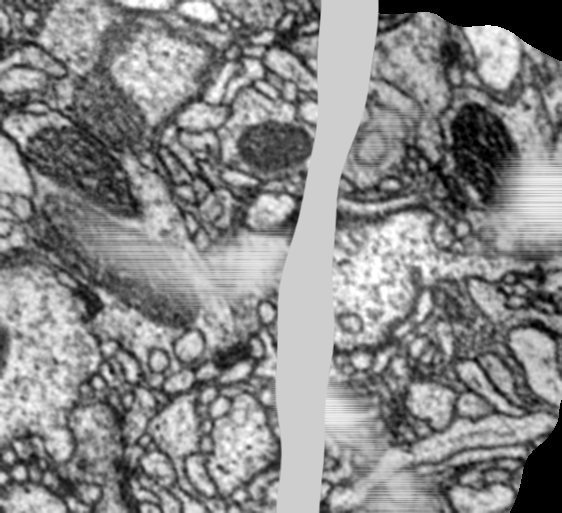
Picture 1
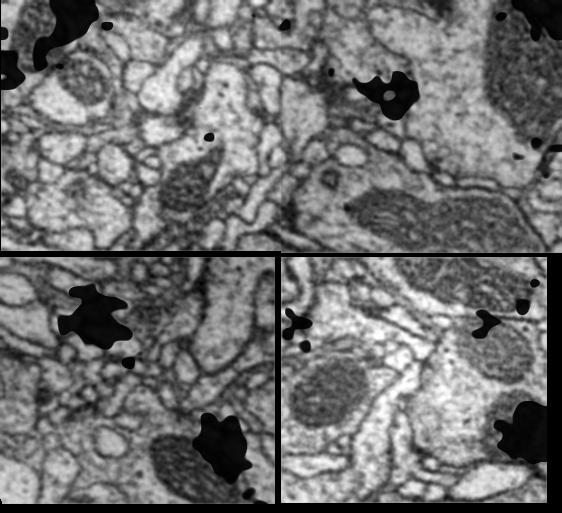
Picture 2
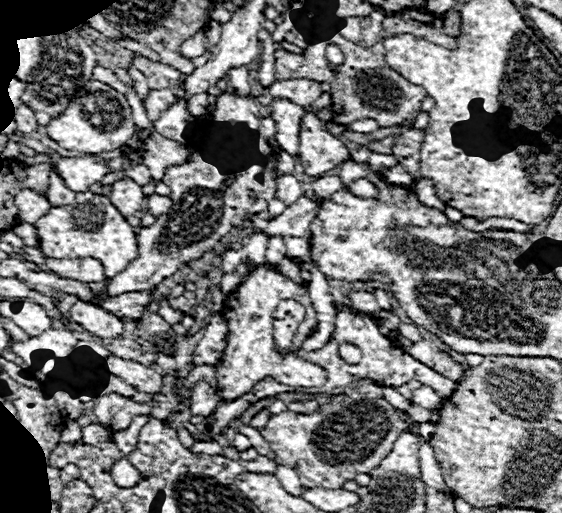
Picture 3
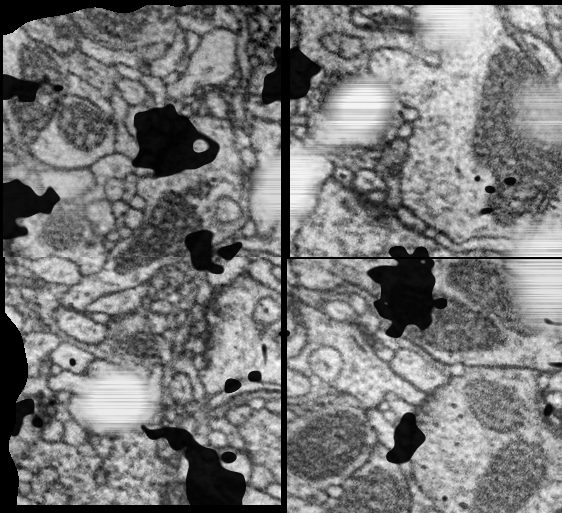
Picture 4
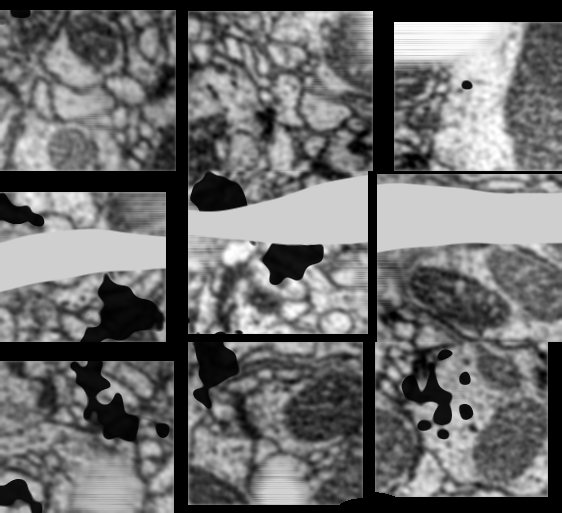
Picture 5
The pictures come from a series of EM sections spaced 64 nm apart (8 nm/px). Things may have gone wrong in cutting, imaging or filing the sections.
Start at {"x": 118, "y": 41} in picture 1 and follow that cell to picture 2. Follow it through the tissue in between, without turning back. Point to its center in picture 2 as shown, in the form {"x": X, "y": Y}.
{"x": 489, "y": 393}

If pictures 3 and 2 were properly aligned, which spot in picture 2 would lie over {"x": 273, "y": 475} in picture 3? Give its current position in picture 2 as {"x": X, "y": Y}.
{"x": 257, "y": 441}

